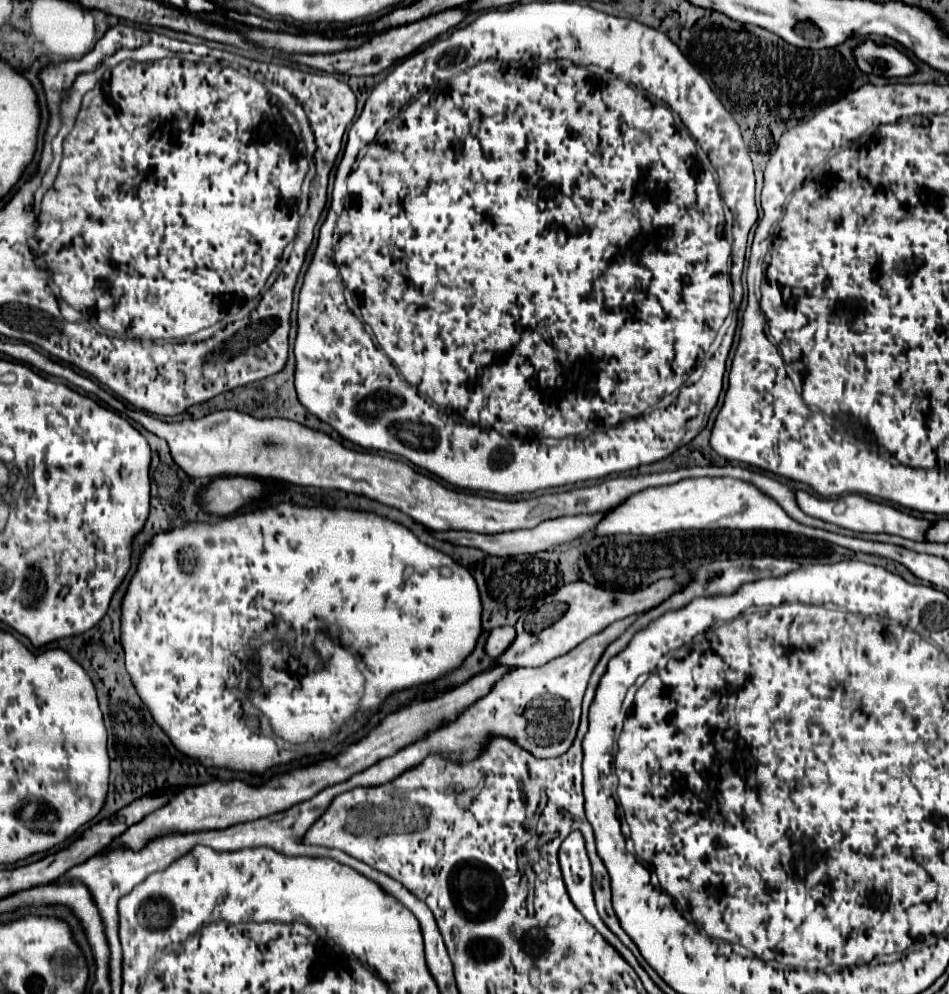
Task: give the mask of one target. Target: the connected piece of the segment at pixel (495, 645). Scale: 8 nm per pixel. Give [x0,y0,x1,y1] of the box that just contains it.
[486,626,516,658]

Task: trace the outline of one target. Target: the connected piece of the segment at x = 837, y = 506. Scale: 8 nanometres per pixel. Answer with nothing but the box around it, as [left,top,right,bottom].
[796,490,932,542]

